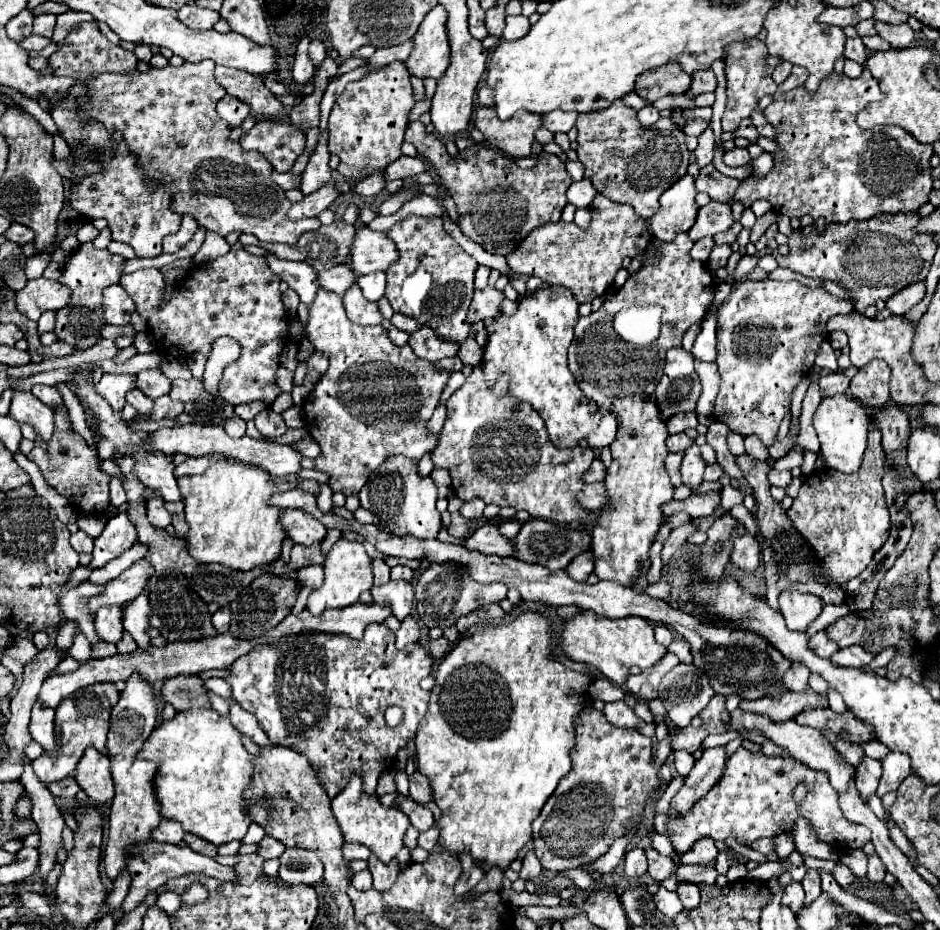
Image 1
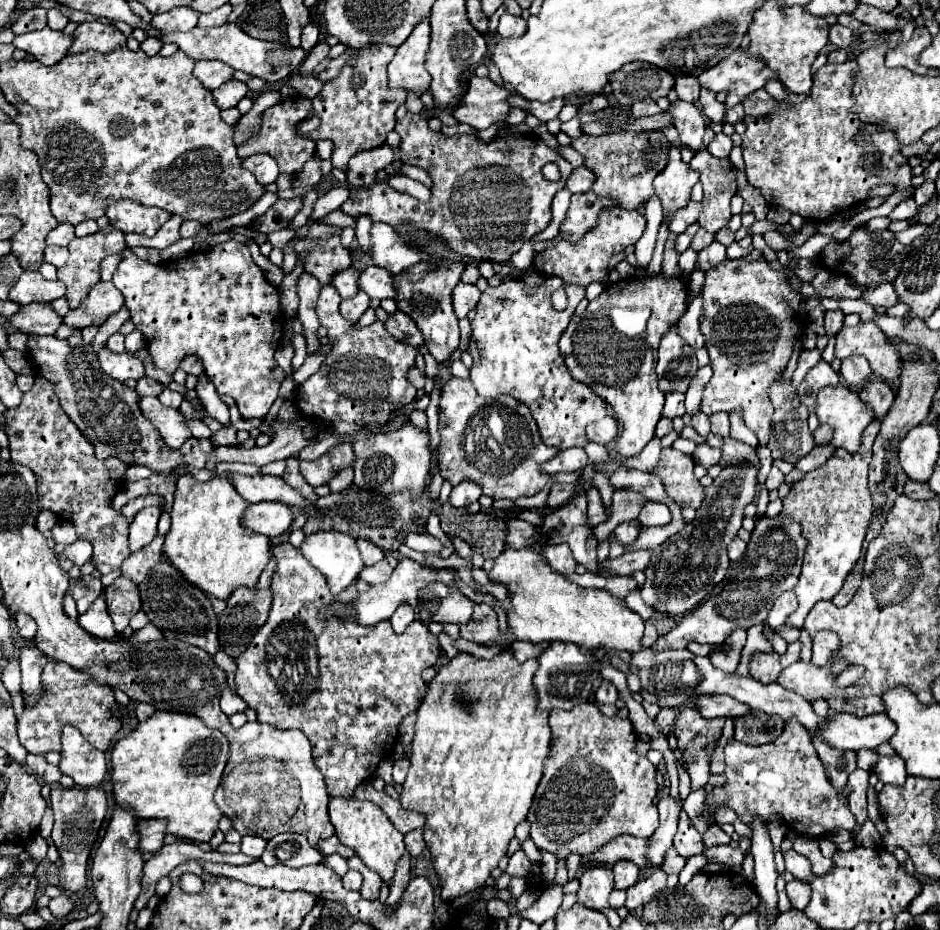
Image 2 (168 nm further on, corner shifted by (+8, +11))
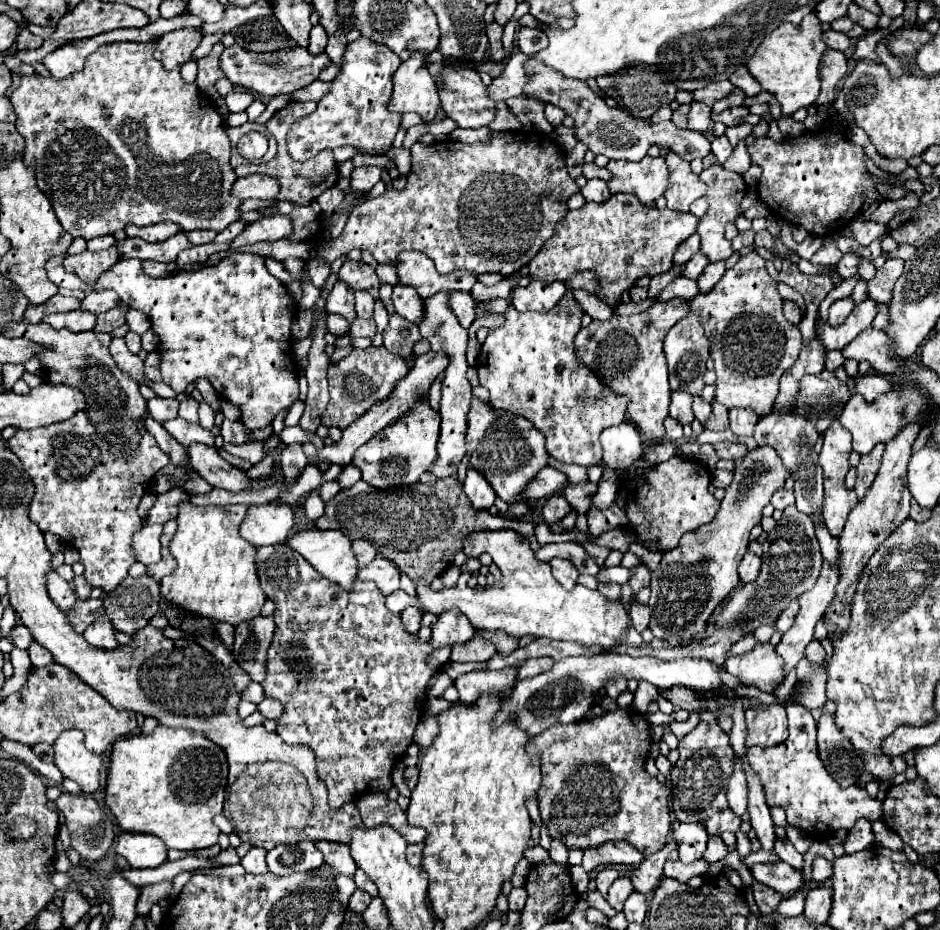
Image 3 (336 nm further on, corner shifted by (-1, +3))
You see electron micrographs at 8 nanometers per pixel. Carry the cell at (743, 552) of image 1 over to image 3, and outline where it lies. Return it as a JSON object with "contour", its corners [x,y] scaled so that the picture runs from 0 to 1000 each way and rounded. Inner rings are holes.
{"contour":[[[794,592],[787,608],[785,608],[785,616],[787,616],[787,623],[789,625],[802,625],[804,623],[804,616],[809,612],[809,599]]]}

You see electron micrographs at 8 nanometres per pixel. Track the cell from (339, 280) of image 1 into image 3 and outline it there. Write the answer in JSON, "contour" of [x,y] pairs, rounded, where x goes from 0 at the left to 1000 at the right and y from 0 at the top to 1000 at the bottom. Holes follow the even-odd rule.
{"contour":[[[387,311],[379,313],[379,337],[381,337],[381,341],[394,343],[396,341],[396,330],[398,330],[398,319]]]}

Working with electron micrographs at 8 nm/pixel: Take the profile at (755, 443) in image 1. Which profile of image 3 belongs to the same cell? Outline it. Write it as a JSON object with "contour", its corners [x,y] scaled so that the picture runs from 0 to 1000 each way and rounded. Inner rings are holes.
{"contour":[[[777,440],[777,461],[781,468],[789,468],[789,470],[800,470],[802,468],[802,459],[806,455],[806,448],[802,444],[802,440]]]}

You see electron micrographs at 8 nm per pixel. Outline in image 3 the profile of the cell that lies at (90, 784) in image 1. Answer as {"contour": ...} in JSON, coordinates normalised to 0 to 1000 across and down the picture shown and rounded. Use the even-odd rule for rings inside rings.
{"contour":[[[68,786],[57,801],[57,820],[68,835],[81,840],[89,853],[106,848],[109,812],[96,810],[89,803],[89,788]]]}

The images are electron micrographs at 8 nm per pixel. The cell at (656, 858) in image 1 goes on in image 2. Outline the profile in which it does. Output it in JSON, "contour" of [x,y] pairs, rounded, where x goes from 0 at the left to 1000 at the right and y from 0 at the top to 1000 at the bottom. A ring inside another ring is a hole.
{"contour":[[[659,898],[650,902],[641,913],[635,913],[629,919],[622,919],[622,926],[633,926],[637,930],[641,928],[654,928],[654,926],[676,926],[678,932],[684,932],[688,928],[688,911],[690,902],[680,902],[671,898]]]}

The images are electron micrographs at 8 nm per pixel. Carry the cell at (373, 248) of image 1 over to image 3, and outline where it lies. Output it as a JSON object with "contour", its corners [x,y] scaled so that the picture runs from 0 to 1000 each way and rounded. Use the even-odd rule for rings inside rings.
{"contour":[[[428,270],[421,278],[421,294],[430,306],[438,306],[447,319],[457,319],[466,313],[500,313],[509,302],[506,294],[483,291],[468,296],[460,285],[460,278],[451,272]]]}

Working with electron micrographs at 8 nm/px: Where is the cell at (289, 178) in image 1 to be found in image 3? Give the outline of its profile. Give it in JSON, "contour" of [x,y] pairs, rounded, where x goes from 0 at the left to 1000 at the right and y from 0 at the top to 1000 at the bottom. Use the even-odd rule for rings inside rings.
{"contour":[[[277,186],[255,190],[251,195],[251,199],[247,201],[247,208],[251,208],[251,212],[255,212],[255,214],[266,214],[266,212],[291,214],[296,210],[296,205],[298,205],[296,192],[285,190],[285,188],[277,188]]]}

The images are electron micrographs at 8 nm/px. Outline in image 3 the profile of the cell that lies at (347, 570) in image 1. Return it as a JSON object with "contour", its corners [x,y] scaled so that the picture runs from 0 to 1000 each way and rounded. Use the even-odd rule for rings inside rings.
{"contour":[[[330,569],[315,573],[306,586],[315,590],[343,620],[374,633],[381,623],[381,603],[374,592],[374,582],[366,573]]]}

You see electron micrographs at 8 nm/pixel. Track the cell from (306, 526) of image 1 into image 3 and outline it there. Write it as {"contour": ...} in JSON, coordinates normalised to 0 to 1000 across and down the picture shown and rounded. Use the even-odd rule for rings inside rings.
{"contour":[[[291,539],[283,543],[264,545],[264,554],[255,565],[255,575],[272,586],[302,584],[313,565],[313,551],[304,541]]]}

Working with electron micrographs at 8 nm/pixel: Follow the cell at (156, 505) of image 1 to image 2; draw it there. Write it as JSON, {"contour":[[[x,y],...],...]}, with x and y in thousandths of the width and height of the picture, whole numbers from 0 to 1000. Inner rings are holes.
{"contour":[[[156,545],[150,552],[146,552],[141,562],[137,565],[137,590],[139,592],[148,592],[163,582],[163,577],[167,575],[169,554],[171,554],[169,545]]]}

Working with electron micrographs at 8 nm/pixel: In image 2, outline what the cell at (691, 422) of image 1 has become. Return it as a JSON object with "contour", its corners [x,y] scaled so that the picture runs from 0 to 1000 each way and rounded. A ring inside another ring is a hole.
{"contour":[[[707,423],[707,438],[705,438],[705,448],[724,448],[729,444],[729,425],[727,423]]]}

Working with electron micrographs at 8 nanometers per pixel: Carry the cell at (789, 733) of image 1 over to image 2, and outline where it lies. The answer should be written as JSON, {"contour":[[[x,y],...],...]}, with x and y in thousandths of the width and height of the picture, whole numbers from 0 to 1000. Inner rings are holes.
{"contour":[[[756,747],[756,749],[741,749],[739,760],[744,762],[744,767],[748,767],[748,771],[756,773],[756,771],[788,771],[793,767],[797,767],[799,762],[778,749],[771,747]]]}

